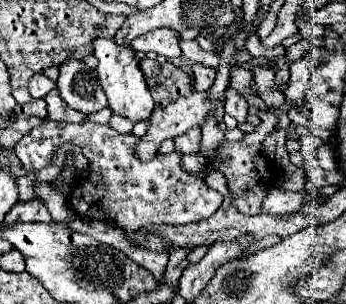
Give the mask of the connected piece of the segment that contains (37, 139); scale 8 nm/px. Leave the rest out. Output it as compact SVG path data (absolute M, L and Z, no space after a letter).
M46 121L46 125L40 125L16 145L16 155L28 169L36 171L42 169L54 159L58 147L62 143L76 143L82 147L84 155L90 161L90 169L84 179L76 181L70 187L70 203L80 217L98 219L116 223L128 237L136 233L140 227L148 225L182 225L192 223L200 219L208 219L220 205L222 195L214 189L210 189L204 179L188 175L186 169L180 167L180 155L182 153L198 153L200 151L200 139L202 131L200 127L188 129L184 135L176 137L176 151L170 155L154 157L152 161L140 161L132 153L132 145L136 145L134 135L120 135L110 125L98 125L98 123L54 123Z

